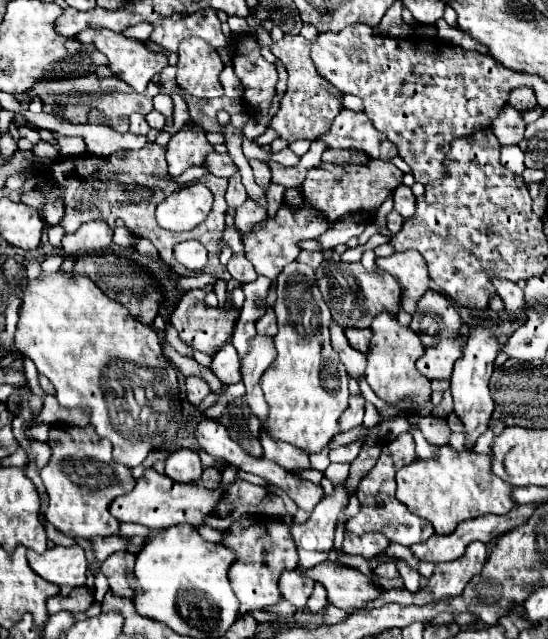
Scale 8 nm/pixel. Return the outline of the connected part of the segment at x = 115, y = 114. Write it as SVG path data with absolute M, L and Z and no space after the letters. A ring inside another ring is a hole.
M88 75L88 77L68 79L68 83L70 83L70 87L66 87L66 99L58 99L58 95L54 95L54 91L46 91L46 95L50 95L50 103L46 103L46 99L42 99L46 113L54 113L56 107L64 107L62 117L66 121L78 125L78 123L86 123L88 109L100 109L106 115L110 127L116 129L116 131L120 131L120 133L126 133L128 131L128 125L130 125L128 123L128 117L132 113L136 113L136 111L146 115L152 109L152 97L156 93L160 93L160 89L156 89L152 85L148 89L145 89L145 92L138 93L116 76L100 79L96 75Z

